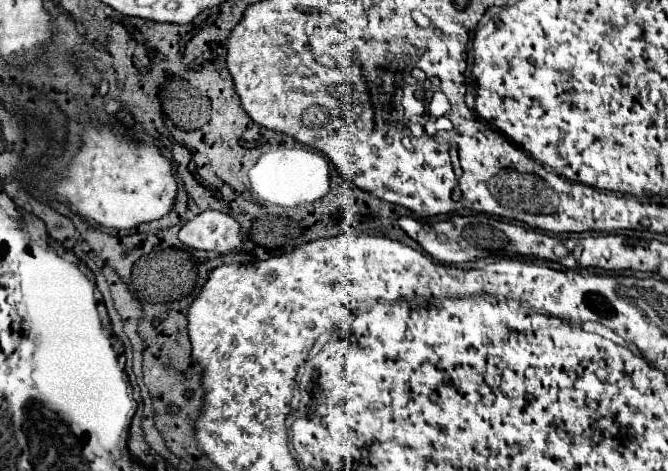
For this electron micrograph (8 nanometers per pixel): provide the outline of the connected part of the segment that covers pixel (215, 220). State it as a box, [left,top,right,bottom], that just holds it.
[179,211,241,253]

